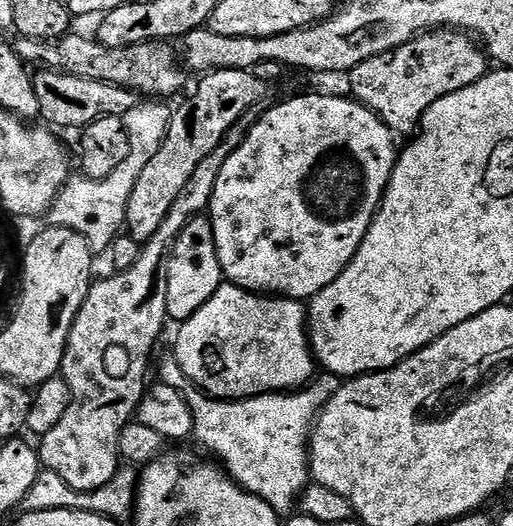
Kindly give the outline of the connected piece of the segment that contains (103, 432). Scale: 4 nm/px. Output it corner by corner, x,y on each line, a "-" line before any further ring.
266,99
257,102
245,110
245,114
241,114
233,126
229,126
229,134
221,138
217,150
208,154
197,165
197,170
193,170
189,183
181,189
181,195
177,197
177,202
173,202
157,234
153,234
153,238
142,245
137,262
128,263
124,272
116,276
96,279
92,283
73,322
63,355
61,375
71,390
71,405
65,418
61,418
61,422
57,422
49,434
41,437
38,445
42,467
46,471
61,474
61,478
65,478
73,490
92,492
105,486
119,472
121,432
126,424
136,419
148,383
147,363
151,360
151,351
163,327
169,324
167,275
171,260
175,257
177,242
185,226
210,209
221,166
229,162
229,154
241,146
249,130
266,114
268,107

